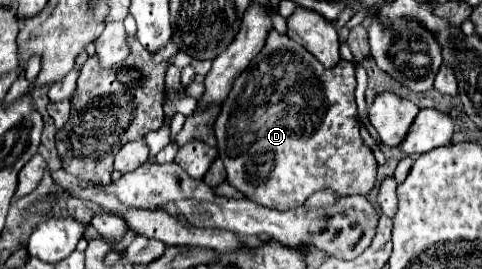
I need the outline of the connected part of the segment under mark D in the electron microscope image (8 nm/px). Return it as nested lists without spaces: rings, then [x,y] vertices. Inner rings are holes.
[[[271,31],[269,37],[267,37],[267,43],[265,47],[261,49],[261,53],[247,65],[247,69],[235,79],[227,99],[223,101],[221,105],[221,111],[215,119],[215,125],[213,125],[213,133],[217,137],[217,153],[219,153],[219,159],[223,161],[225,169],[227,169],[227,181],[239,189],[247,199],[259,203],[259,205],[267,205],[271,209],[277,209],[277,211],[287,211],[287,209],[295,209],[295,207],[301,207],[309,195],[317,193],[317,191],[323,191],[323,189],[331,189],[335,191],[339,197],[345,197],[345,195],[353,195],[353,193],[359,193],[359,195],[367,195],[373,187],[375,187],[375,181],[377,181],[377,161],[373,157],[373,151],[365,145],[365,141],[361,139],[361,133],[359,133],[359,121],[357,121],[357,105],[355,105],[355,65],[341,59],[333,71],[325,69],[307,49],[303,49],[303,45],[291,41],[287,35],[279,35],[277,31]]]

